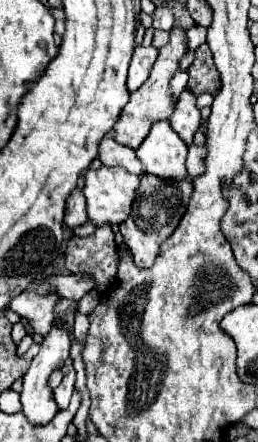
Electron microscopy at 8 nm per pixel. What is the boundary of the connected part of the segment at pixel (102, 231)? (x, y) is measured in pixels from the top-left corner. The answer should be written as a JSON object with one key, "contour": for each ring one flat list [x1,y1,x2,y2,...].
{"contour":[[101,225,89,237,71,237,65,251,65,267,71,273,87,273,95,277,97,289,105,291,117,273,113,229]]}

